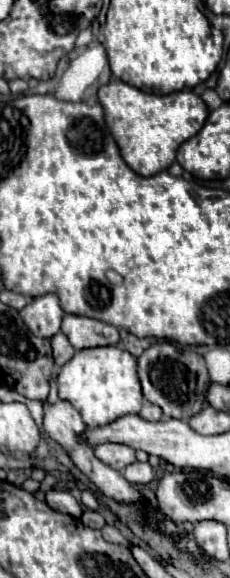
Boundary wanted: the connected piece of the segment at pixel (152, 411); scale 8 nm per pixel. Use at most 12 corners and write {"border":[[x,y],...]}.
{"border":[[146,402],[140,416],[156,422],[162,418],[162,410]]}

